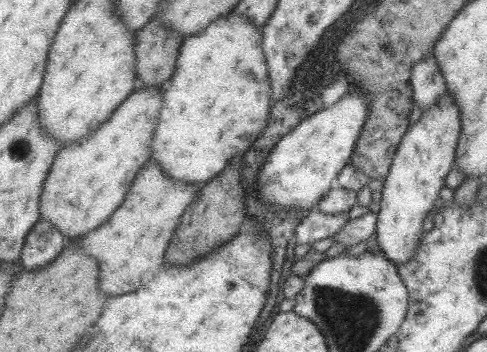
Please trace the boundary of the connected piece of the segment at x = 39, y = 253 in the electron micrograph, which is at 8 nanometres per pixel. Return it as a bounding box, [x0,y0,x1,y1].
[21,220,68,270]

